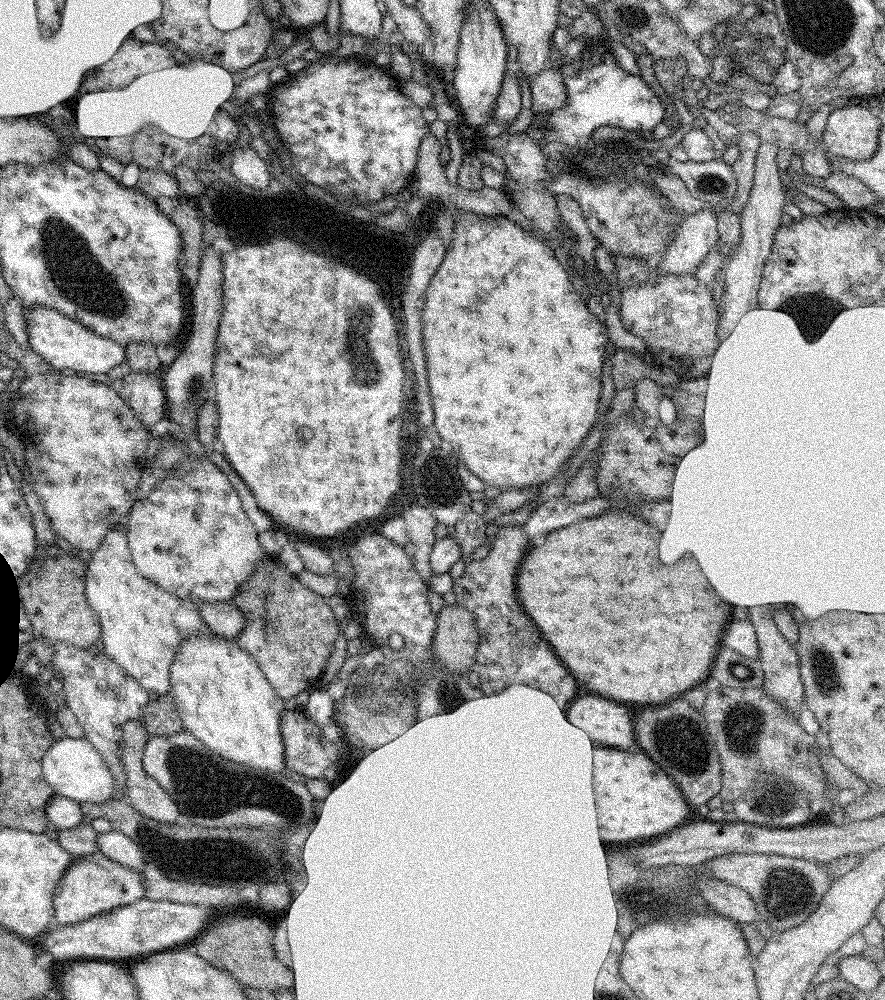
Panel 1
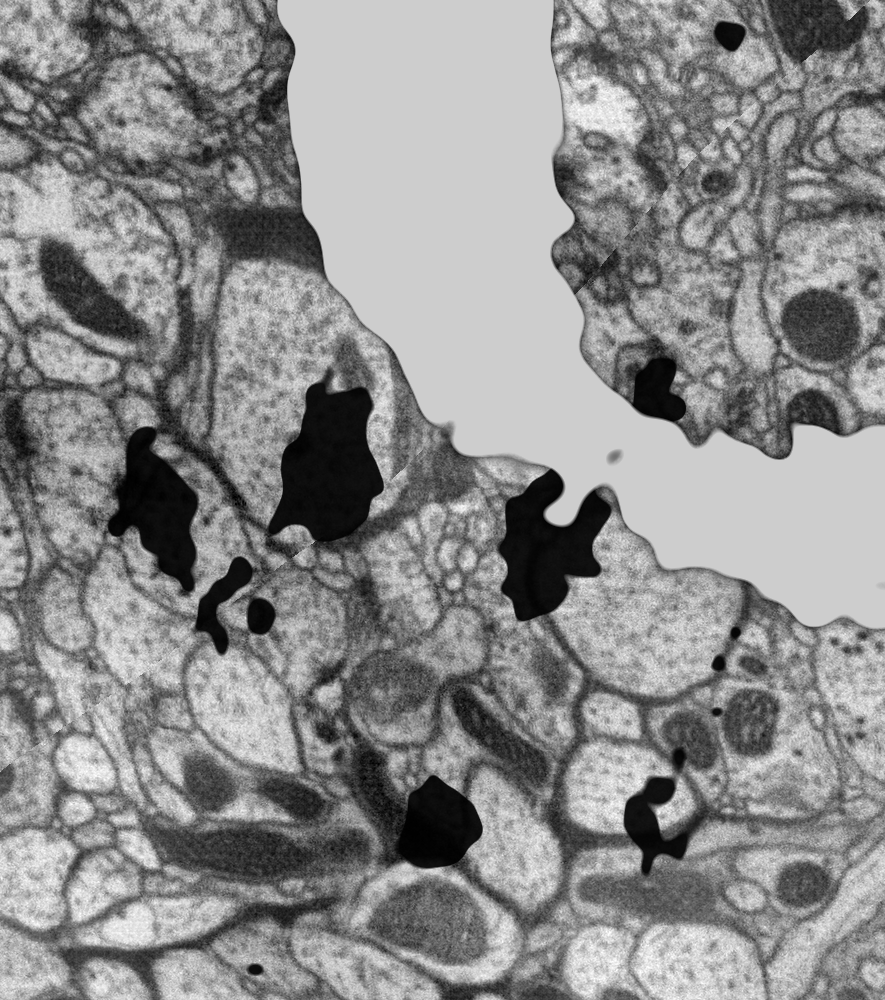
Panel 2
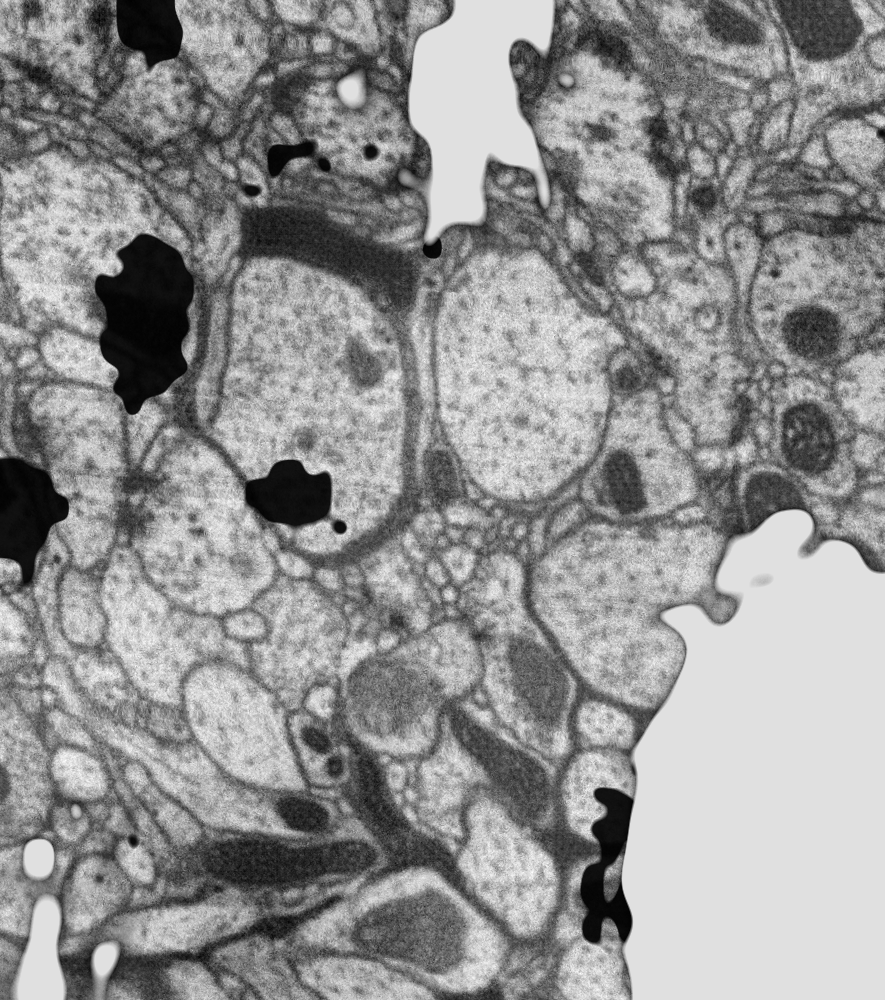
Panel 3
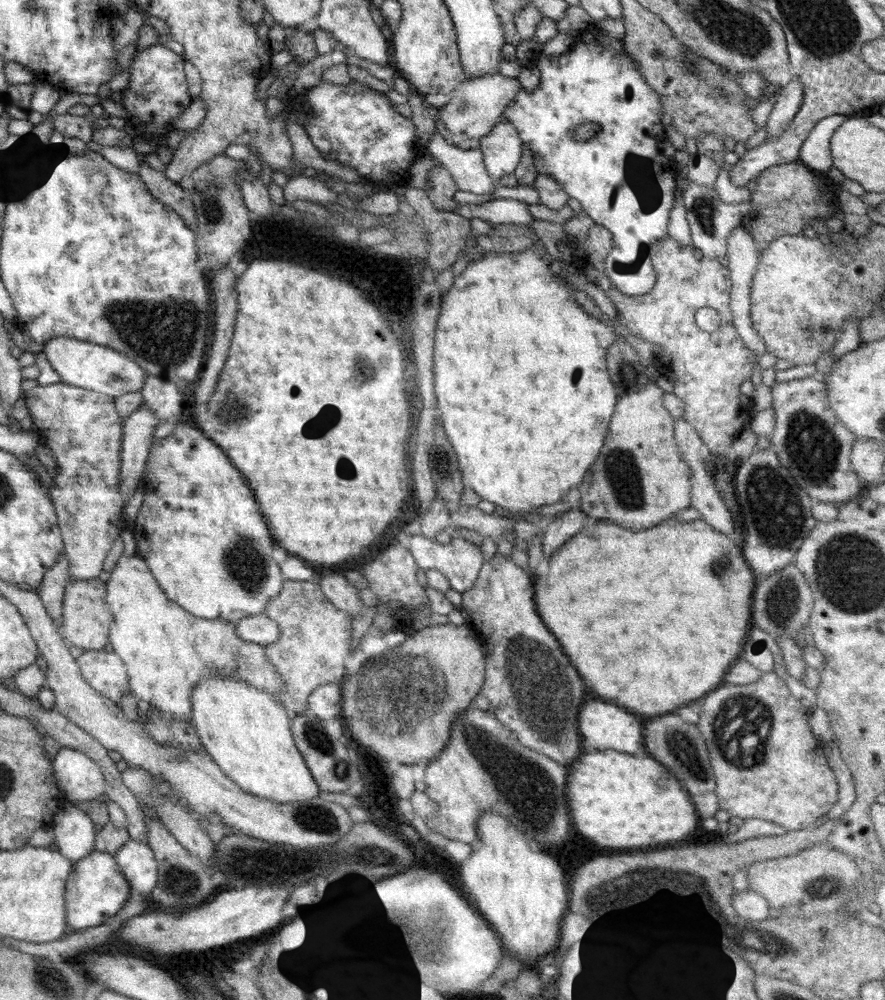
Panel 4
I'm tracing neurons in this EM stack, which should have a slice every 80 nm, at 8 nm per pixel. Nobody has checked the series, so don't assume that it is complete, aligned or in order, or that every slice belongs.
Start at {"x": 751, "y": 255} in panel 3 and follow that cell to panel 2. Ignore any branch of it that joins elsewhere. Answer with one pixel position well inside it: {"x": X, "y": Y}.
{"x": 746, "y": 230}

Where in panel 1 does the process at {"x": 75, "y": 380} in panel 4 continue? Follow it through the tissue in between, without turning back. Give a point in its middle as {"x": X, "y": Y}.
{"x": 68, "y": 346}

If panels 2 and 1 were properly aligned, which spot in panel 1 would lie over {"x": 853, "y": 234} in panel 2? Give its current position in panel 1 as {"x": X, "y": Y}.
{"x": 844, "y": 242}

